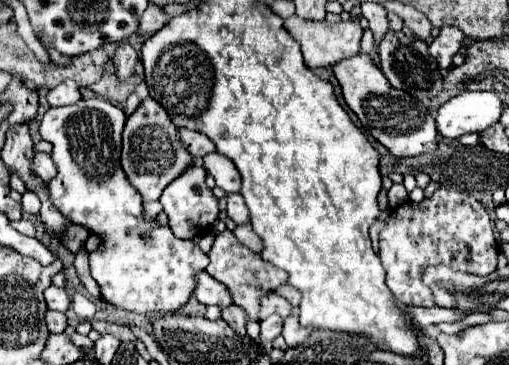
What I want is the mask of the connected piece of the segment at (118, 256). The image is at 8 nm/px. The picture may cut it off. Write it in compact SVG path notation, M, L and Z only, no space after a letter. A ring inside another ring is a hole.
M104 98L80 100L72 106L50 108L42 118L40 134L54 146L52 160L56 164L58 174L46 184L46 190L54 208L58 208L68 222L80 224L100 238L100 246L90 252L90 270L92 278L100 286L102 296L108 302L136 314L176 312L192 296L196 284L194 278L198 272L206 270L208 256L192 240L180 240L168 226L160 226L156 220L144 218L140 194L138 190L134 190L132 184L128 184L126 174L120 166L124 122L126 114Z

